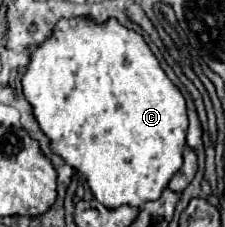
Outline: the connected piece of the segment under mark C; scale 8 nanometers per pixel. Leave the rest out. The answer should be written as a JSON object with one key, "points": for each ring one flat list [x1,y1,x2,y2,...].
{"points":[[76,16,76,18,60,18,52,30,52,34,34,48,34,52,30,54,30,62,26,66,26,72,22,76,22,92,24,98,28,100,28,104,34,110,34,118,40,126,40,130,48,136,50,140,50,148,66,162,70,164,76,172,84,174,94,198,98,202,102,202,104,206,110,208,118,208,118,206,142,206,150,200,158,200,162,190,168,186,170,178,180,170,182,166,182,152,186,148,186,130,188,130,188,114,186,114,186,100,180,92,180,88,166,76,166,72,162,70,158,58,152,54,150,46,144,42,144,38,134,32,128,30,126,26,122,26,116,18,108,18,106,22,96,22,90,16]]}

